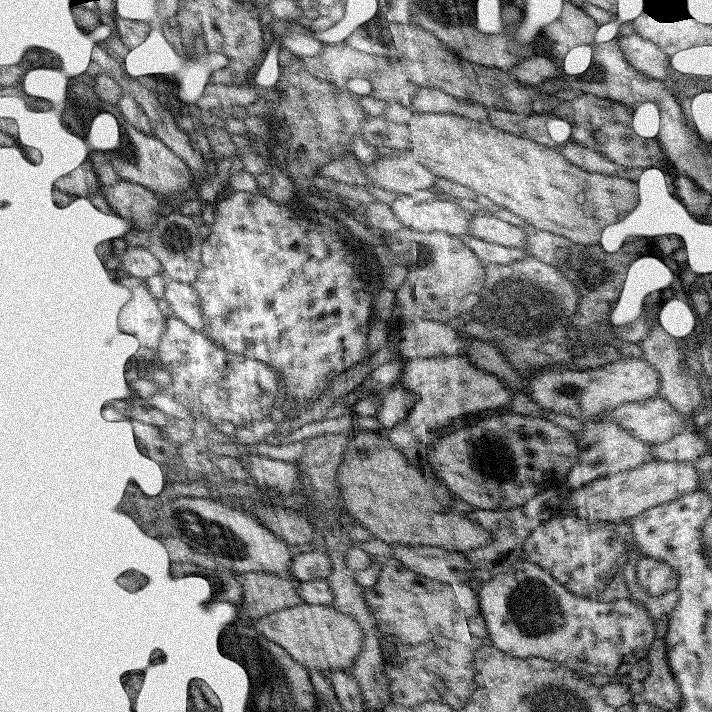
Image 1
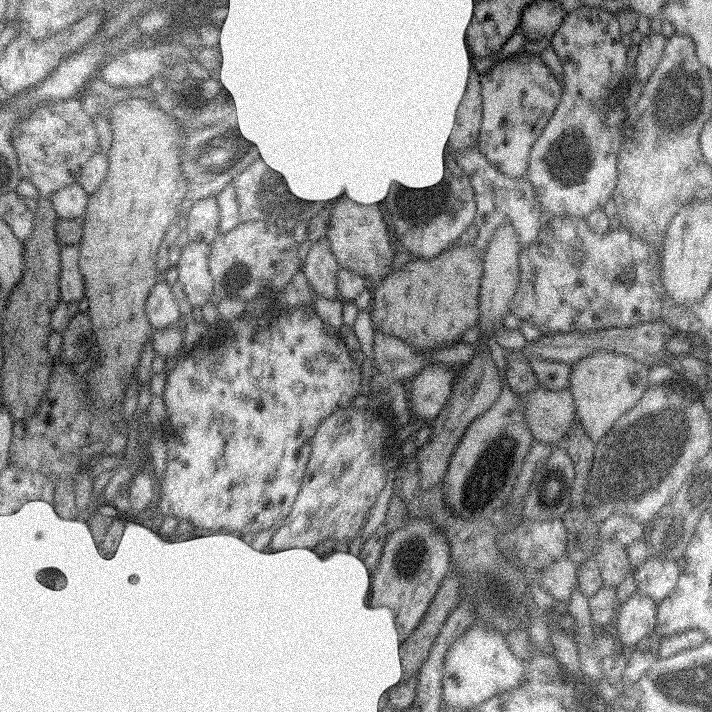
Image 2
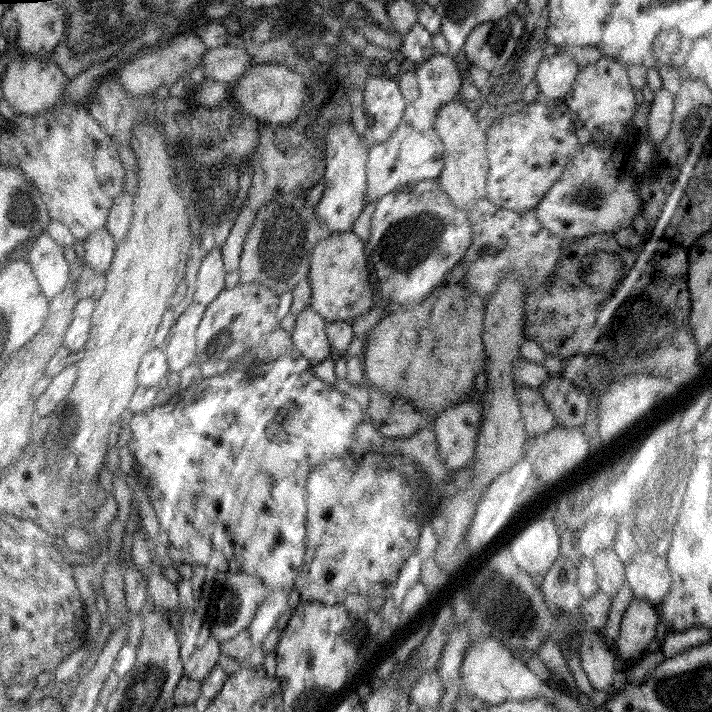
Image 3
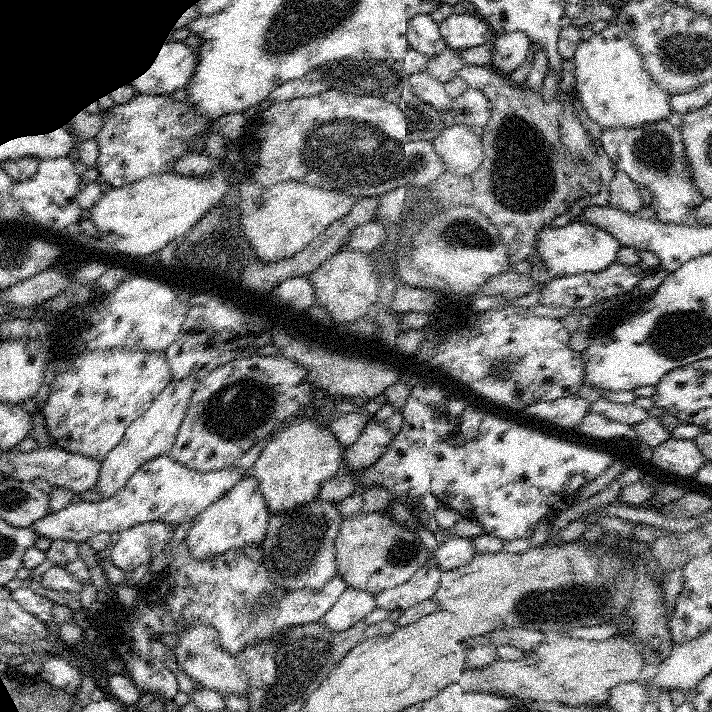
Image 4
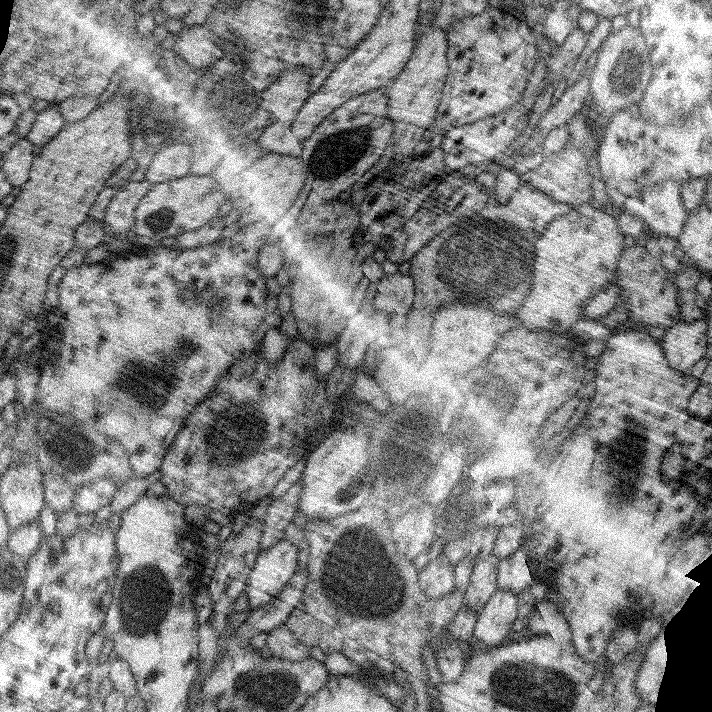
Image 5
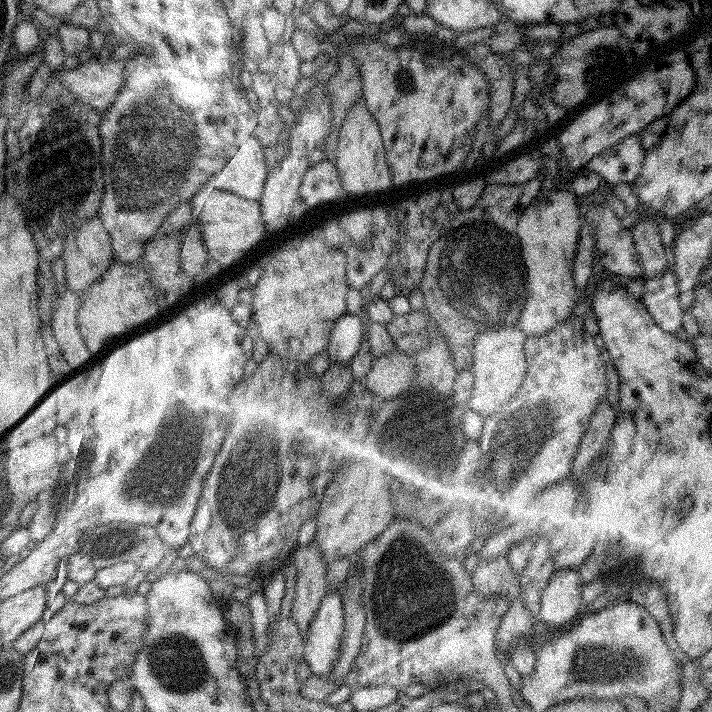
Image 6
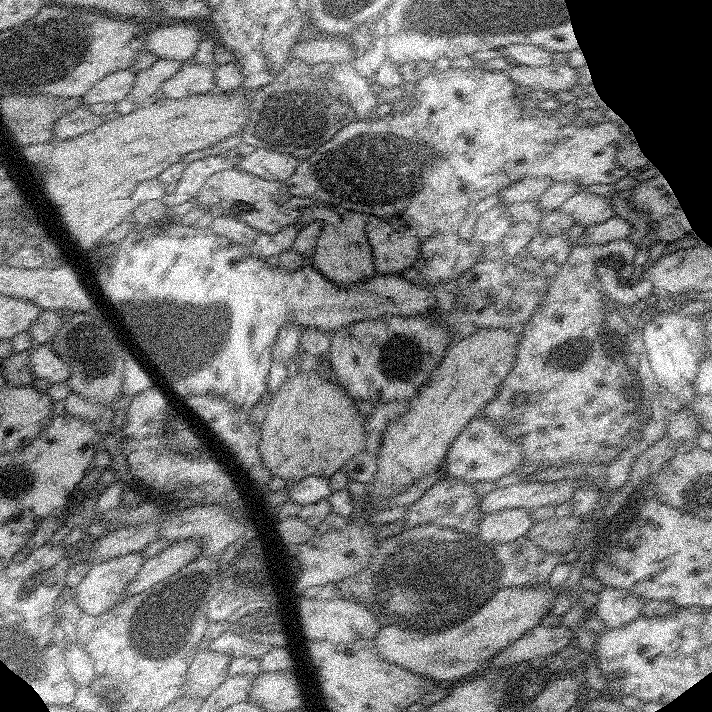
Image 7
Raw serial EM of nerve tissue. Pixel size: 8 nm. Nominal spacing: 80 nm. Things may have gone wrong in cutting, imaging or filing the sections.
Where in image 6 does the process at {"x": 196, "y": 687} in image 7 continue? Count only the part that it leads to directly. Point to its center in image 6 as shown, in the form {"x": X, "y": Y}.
{"x": 496, "y": 577}

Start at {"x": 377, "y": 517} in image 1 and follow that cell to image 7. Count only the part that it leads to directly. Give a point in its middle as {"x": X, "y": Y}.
{"x": 301, "y": 434}

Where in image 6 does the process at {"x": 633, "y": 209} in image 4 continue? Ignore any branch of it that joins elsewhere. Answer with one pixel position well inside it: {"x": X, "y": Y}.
{"x": 368, "y": 699}

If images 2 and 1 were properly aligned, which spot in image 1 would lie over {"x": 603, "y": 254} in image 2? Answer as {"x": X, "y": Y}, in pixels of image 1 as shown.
{"x": 458, "y": 664}

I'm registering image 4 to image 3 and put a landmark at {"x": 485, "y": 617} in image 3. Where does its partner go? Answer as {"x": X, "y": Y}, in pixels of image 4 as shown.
{"x": 539, "y": 170}

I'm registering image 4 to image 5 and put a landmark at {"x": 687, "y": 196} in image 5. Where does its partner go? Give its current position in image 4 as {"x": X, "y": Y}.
{"x": 31, "y": 177}

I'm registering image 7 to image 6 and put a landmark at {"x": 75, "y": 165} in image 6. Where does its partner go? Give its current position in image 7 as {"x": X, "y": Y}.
{"x": 313, "y": 128}

